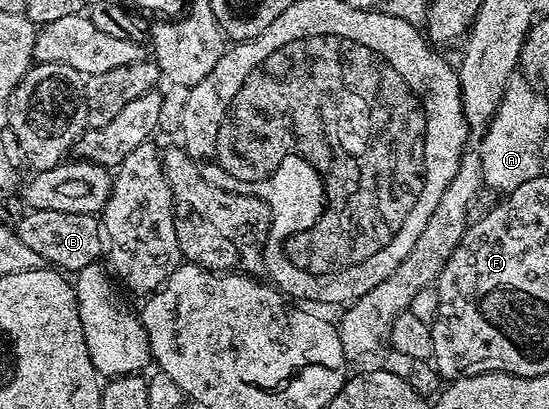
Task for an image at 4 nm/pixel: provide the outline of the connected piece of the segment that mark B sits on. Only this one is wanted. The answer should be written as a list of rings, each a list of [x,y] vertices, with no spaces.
[[[35,209],[23,216],[16,226],[19,239],[30,244],[51,266],[59,270],[77,271],[95,264],[98,256],[104,253],[104,233],[100,221],[92,213],[69,213],[68,211],[52,211],[51,209]]]

